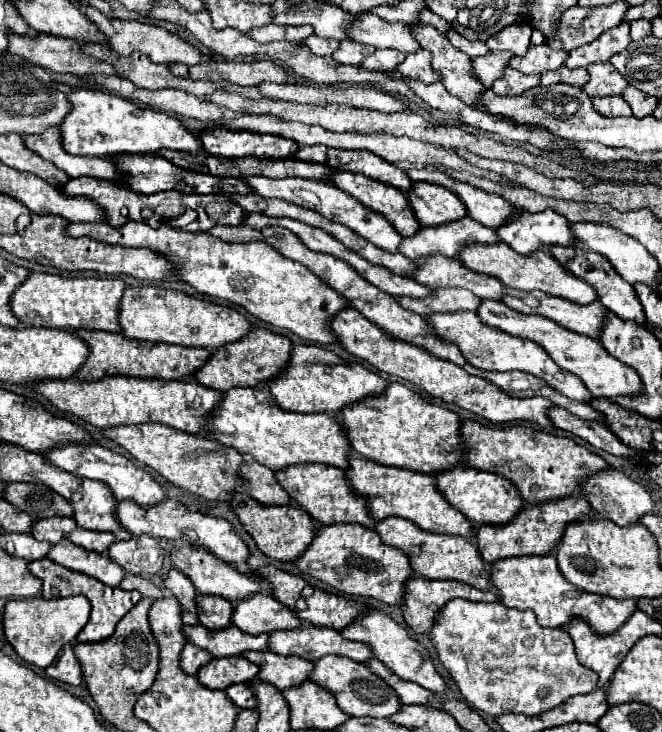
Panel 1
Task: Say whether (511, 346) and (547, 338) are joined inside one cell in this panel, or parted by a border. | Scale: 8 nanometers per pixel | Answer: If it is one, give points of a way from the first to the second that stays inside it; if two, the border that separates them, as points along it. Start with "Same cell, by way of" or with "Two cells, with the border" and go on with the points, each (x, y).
Two cells, with the border (491, 328), (497, 328), (500, 329), (500, 332), (534, 341), (540, 345), (540, 348), (545, 349), (548, 356), (551, 356), (551, 359), (557, 364)

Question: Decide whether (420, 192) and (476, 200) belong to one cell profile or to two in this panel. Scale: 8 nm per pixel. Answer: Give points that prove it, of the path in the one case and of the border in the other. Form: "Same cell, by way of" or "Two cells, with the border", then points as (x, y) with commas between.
Two cells, with the border (412, 182), (424, 181), (427, 183), (432, 183), (433, 185), (440, 185), (441, 187), (444, 187), (445, 189), (452, 191), (465, 204), (468, 216)

